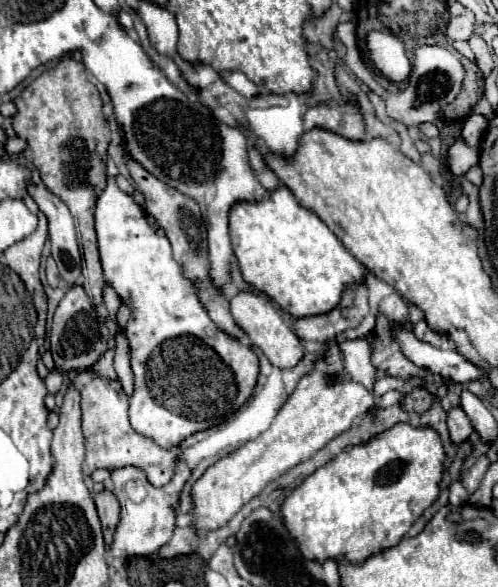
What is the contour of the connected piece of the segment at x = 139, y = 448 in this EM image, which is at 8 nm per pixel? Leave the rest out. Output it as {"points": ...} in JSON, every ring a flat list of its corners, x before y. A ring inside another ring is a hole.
{"points":[[85,369,75,377,75,387,81,391,81,411,83,411,83,437,85,437,85,463,83,473,91,475,97,469,121,469,135,465,147,473,151,485,161,487,175,475,179,455,175,449,163,449,155,441,139,435,129,423,129,397,121,389,119,381,107,381]]}

